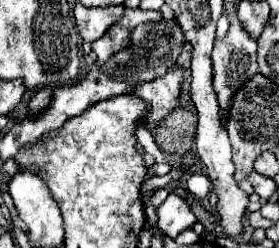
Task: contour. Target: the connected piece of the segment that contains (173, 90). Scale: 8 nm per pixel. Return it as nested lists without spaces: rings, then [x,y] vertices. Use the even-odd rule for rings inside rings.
[[[172,67],[168,75],[158,77],[150,83],[144,83],[136,87],[136,97],[144,99],[146,103],[152,105],[152,111],[146,117],[146,127],[152,131],[172,109],[178,107],[178,97],[180,97],[180,87],[182,87],[182,69]]]

